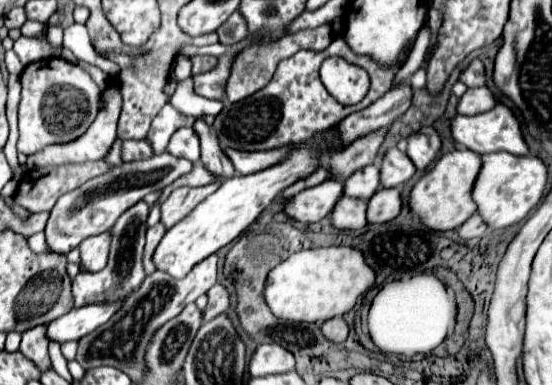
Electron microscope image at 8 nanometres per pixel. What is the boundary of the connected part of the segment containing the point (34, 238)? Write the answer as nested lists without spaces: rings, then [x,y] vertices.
[[[38,232],[27,239],[30,249],[35,253],[49,253],[50,249],[46,243],[44,232]]]

